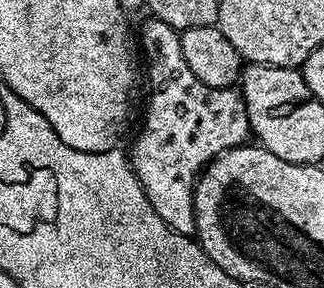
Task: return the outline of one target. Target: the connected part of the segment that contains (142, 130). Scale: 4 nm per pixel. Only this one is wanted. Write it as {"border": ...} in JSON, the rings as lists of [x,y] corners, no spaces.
{"border":[[[151,16],[150,21],[146,21],[142,25],[142,49],[140,45],[140,53],[146,56],[146,65],[144,61],[144,73],[150,76],[150,81],[154,86],[150,89],[150,98],[146,101],[146,114],[142,117],[142,126],[138,129],[138,138],[134,141],[134,150],[129,150],[130,165],[134,169],[134,173],[138,177],[138,182],[142,184],[142,190],[146,193],[150,205],[156,211],[156,215],[160,215],[160,219],[164,219],[164,223],[168,223],[168,227],[172,227],[172,231],[176,231],[185,237],[194,233],[194,184],[198,182],[198,175],[210,164],[211,161],[217,159],[221,153],[226,153],[230,149],[236,148],[238,145],[247,144],[248,138],[251,136],[250,120],[248,119],[248,111],[246,104],[242,98],[241,92],[237,88],[217,89],[216,87],[206,86],[192,73],[192,69],[188,67],[188,62],[184,59],[184,51],[180,51],[180,33],[179,30],[173,29],[168,23],[164,23],[160,18]]]}

